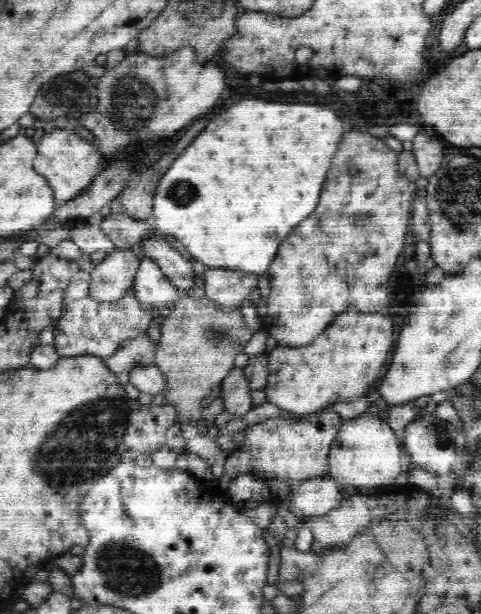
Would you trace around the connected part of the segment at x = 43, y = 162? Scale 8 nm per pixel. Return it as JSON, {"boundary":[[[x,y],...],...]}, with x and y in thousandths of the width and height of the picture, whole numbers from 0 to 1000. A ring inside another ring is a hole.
{"boundary":[[[146,205],[135,210],[116,208],[106,217],[94,217],[73,236],[77,252],[69,261],[71,277],[100,293],[112,311],[119,334],[141,332],[183,313],[185,301],[216,275],[206,244],[170,226]]]}

